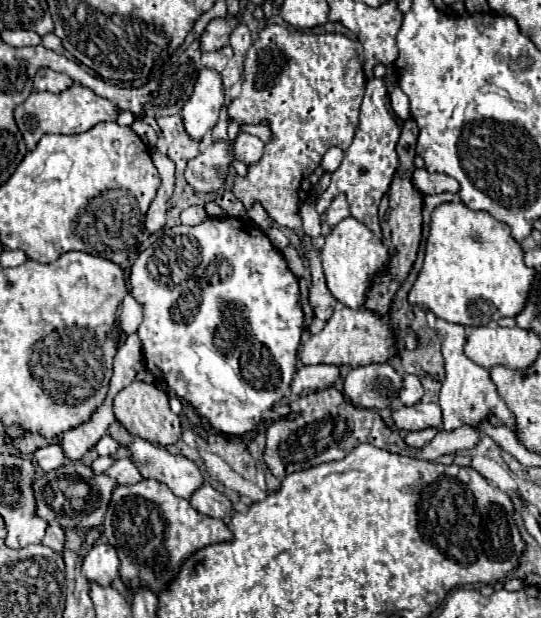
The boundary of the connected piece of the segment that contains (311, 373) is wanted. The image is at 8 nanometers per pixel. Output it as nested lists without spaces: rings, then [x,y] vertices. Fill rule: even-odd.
[[[317,364],[317,366],[301,366],[291,382],[293,396],[305,396],[309,392],[329,388],[339,378],[337,366]]]

